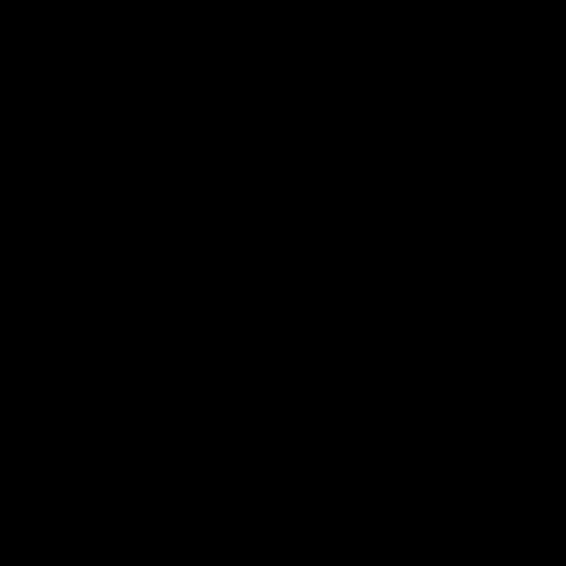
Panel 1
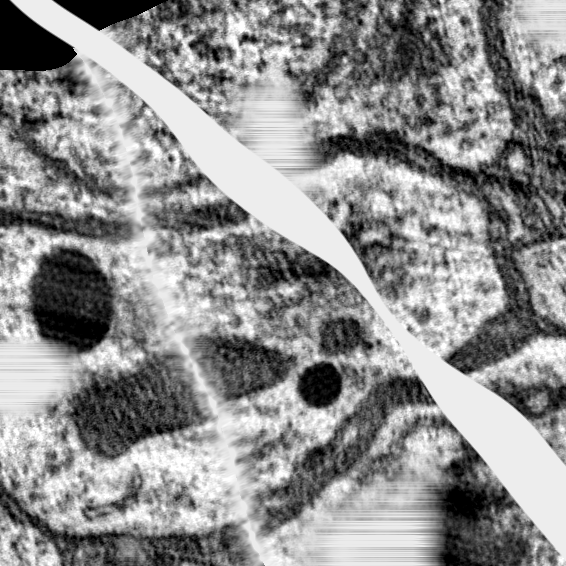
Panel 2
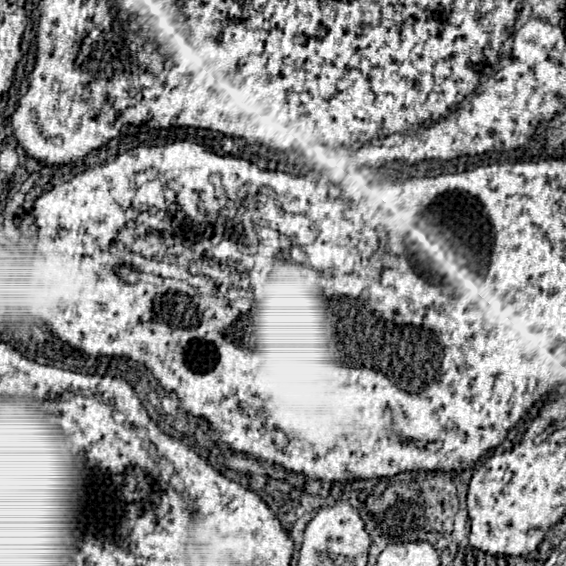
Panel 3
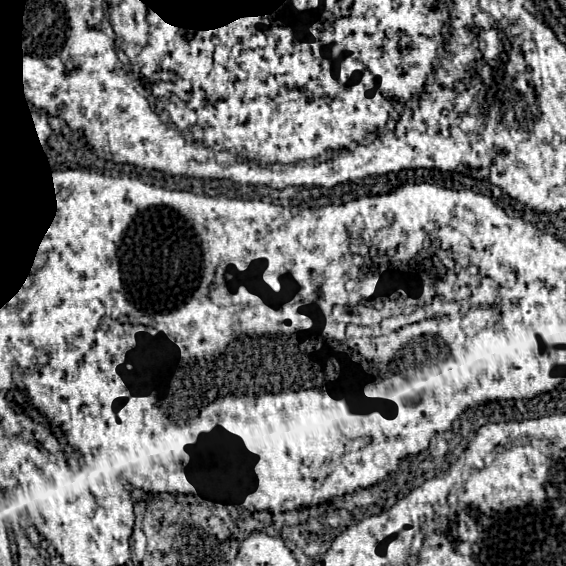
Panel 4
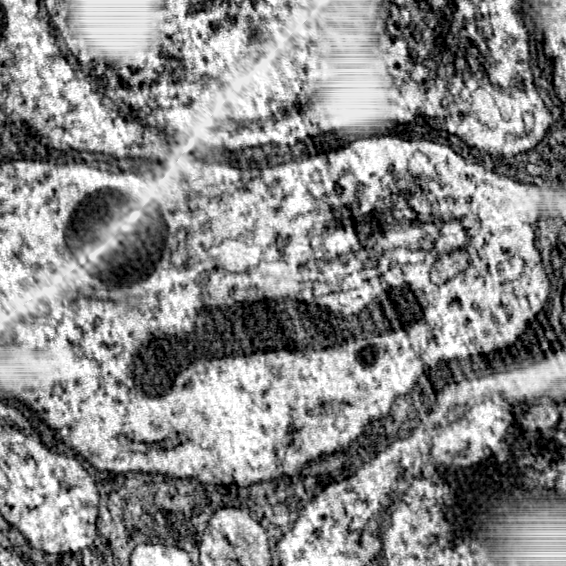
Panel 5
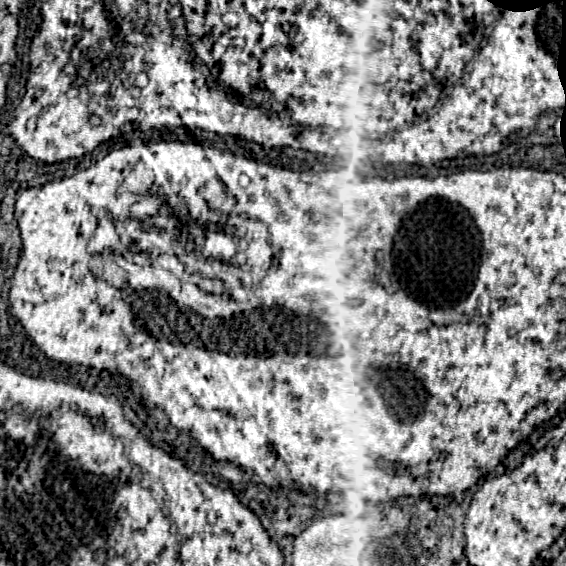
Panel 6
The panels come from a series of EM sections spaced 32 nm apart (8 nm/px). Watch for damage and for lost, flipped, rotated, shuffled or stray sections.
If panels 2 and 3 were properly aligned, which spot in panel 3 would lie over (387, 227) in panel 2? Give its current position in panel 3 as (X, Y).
(138, 216)

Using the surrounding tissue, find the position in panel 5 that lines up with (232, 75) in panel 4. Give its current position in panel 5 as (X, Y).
(169, 55)

